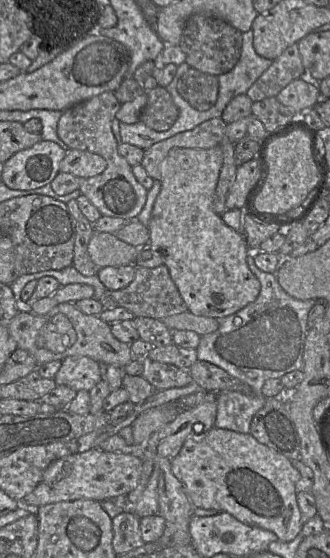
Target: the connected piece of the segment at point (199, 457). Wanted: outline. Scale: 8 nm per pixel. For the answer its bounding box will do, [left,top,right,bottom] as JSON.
[171,427,303,542]

